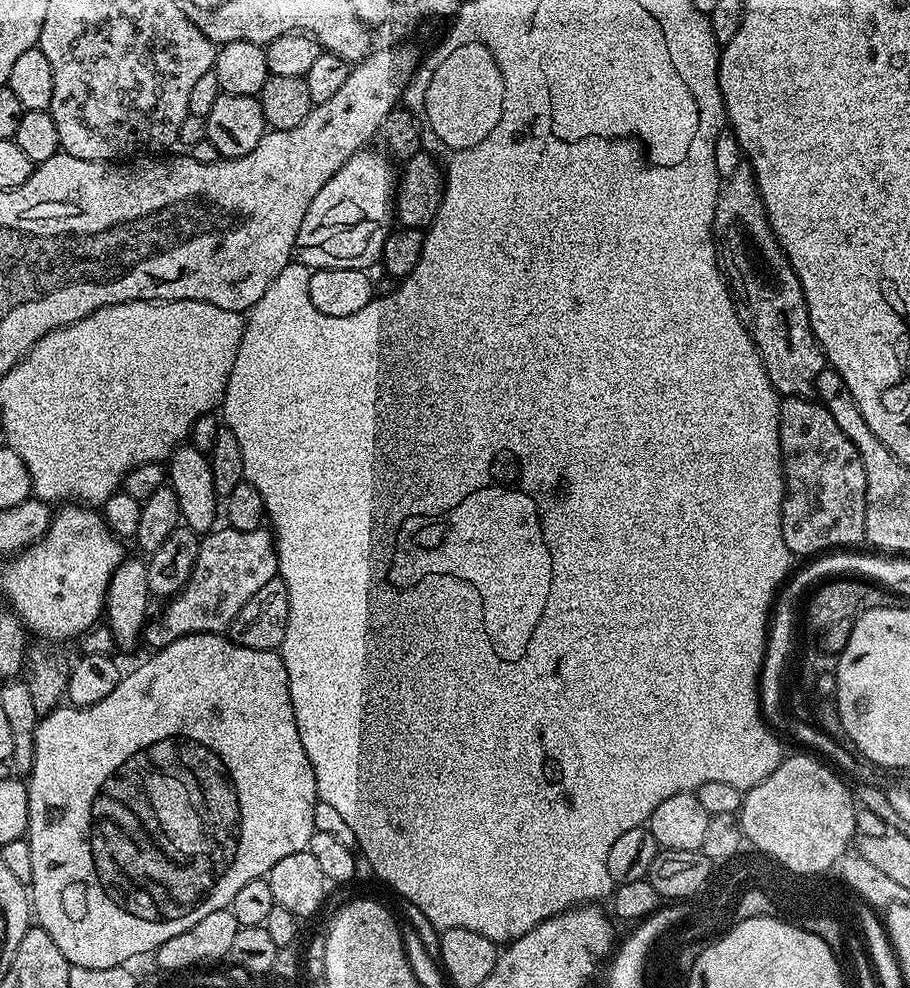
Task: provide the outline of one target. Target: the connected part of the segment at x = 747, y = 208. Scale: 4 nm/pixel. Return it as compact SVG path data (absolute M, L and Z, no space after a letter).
M741 166L733 176L727 177L721 183L714 210L712 238L716 242L718 263L731 291L732 300L736 303L738 318L744 322L745 328L752 336L752 341L756 343L756 349L760 352L762 362L766 366L766 374L770 378L770 382L781 397L811 397L818 374L826 367L824 352L810 326L806 298L802 294L798 274L794 274L786 254L781 250L780 244L772 232L751 168Z

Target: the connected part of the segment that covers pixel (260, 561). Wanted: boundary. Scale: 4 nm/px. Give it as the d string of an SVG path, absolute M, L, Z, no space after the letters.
M227 526L217 527L207 533L200 541L198 562L194 562L194 570L188 579L188 585L177 596L171 597L161 614L160 620L147 625L146 640L148 636L149 649L159 650L165 648L183 636L215 632L217 634L228 630L234 623L236 615L246 606L246 602L258 593L266 582L278 576L278 558L276 557L276 537L267 527L261 526L258 530L234 530Z

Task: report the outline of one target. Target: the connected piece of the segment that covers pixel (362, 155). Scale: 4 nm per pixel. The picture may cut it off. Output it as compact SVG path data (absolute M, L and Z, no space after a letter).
M373 150L355 152L353 156L351 156L342 166L342 170L338 170L338 174L334 174L334 178L330 178L330 182L326 182L326 186L322 186L322 190L318 190L318 194L315 196L314 202L310 202L310 210L306 210L306 218L302 218L302 230L298 230L298 238L296 239L296 251L295 251L295 255L298 257L299 263L307 264L309 269L315 270L317 268L362 268L368 270L371 269L370 266L372 263L375 265L377 261L379 261L380 255L382 254L382 246L386 242L386 238L389 236L389 234L391 234L394 231L394 217L396 214L396 185L398 183L398 172L397 169L395 170L392 169L393 161L389 159L389 157L385 155L383 151L381 151L382 153L372 152L372 151Z

